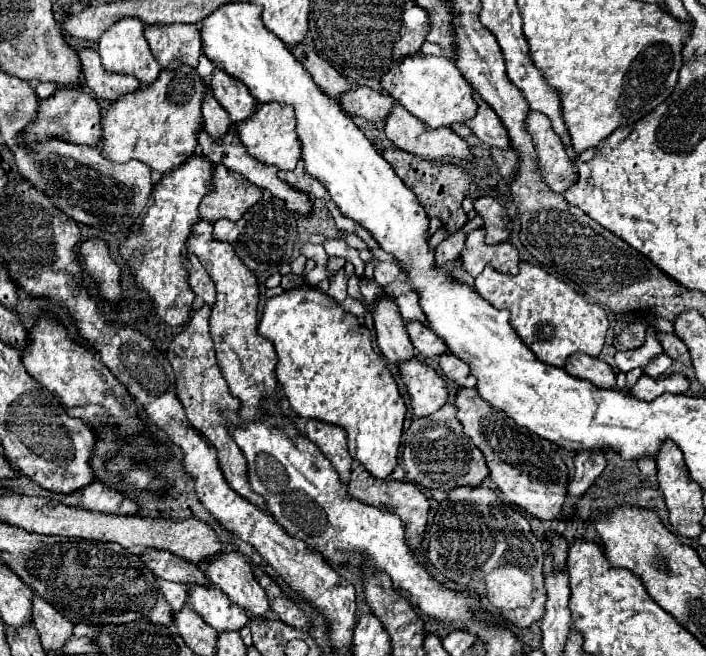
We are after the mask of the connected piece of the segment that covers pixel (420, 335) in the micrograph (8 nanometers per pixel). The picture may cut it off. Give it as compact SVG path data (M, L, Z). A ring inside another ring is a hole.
M409 322L407 332L409 332L409 338L411 338L415 350L421 356L435 358L435 356L441 356L443 352L447 352L447 346L443 344L443 340L439 340L439 336L435 336L425 324Z

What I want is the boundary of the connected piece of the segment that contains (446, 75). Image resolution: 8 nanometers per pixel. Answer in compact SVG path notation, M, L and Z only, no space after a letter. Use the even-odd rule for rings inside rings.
M425 54L407 56L381 78L381 86L407 112L411 112L431 128L451 126L455 122L467 122L479 110L477 102L473 100L471 84L463 78L459 68L445 56L425 56Z

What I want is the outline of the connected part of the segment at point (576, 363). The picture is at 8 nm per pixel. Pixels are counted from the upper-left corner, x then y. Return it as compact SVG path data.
M573 354L567 358L565 370L575 378L593 382L599 388L615 388L613 368L599 358L591 358L587 354Z

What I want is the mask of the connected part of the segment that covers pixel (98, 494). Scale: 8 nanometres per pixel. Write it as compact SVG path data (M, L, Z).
M99 482L89 484L83 490L81 498L83 498L85 510L91 510L91 512L127 516L127 514L137 514L137 510L139 510L139 506L135 502L131 502L129 498L121 496L113 488L107 488L107 486L99 484Z

